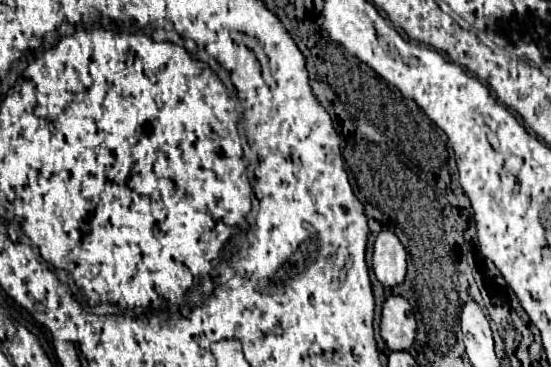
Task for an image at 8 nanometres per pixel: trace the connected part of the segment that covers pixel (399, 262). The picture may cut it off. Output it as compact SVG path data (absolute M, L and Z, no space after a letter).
M383 230L377 234L373 246L373 272L377 280L387 288L401 284L405 278L407 252L397 234L391 230Z

